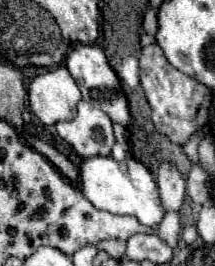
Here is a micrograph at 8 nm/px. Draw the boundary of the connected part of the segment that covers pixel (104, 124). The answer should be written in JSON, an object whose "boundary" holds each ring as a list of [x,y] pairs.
{"boundary":[[[81,101],[77,105],[75,119],[61,121],[55,127],[59,137],[67,141],[81,157],[109,155],[115,143],[111,119],[89,101]]]}

